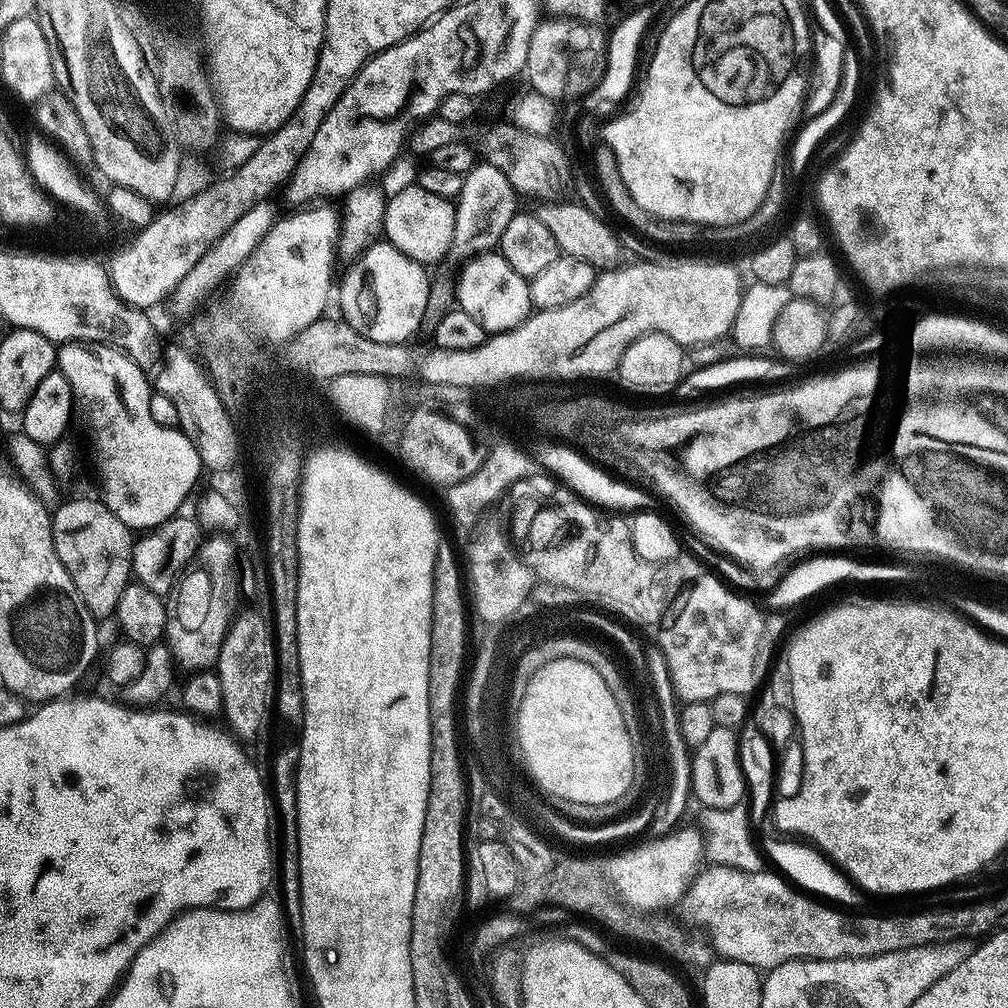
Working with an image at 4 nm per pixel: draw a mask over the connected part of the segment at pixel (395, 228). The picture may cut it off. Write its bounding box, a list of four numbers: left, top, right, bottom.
[383,182,455,266]

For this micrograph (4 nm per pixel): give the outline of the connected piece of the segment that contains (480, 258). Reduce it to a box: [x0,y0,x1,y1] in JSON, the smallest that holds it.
[456,250,534,333]

